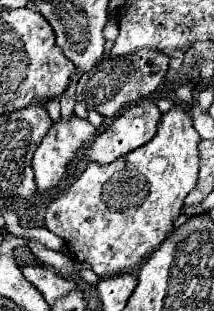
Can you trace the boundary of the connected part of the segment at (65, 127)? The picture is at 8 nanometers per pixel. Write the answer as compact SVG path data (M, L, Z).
M72 114L68 120L60 118L58 122L54 122L54 124L50 126L50 130L48 130L46 136L42 138L40 146L36 148L34 160L32 160L32 168L34 168L36 184L38 184L38 190L40 190L40 192L58 186L58 182L68 176L68 164L72 162L72 158L76 156L76 152L78 152L82 146L88 144L88 140L94 136L94 132L96 132L96 128L94 128L88 120L78 118L76 114Z

